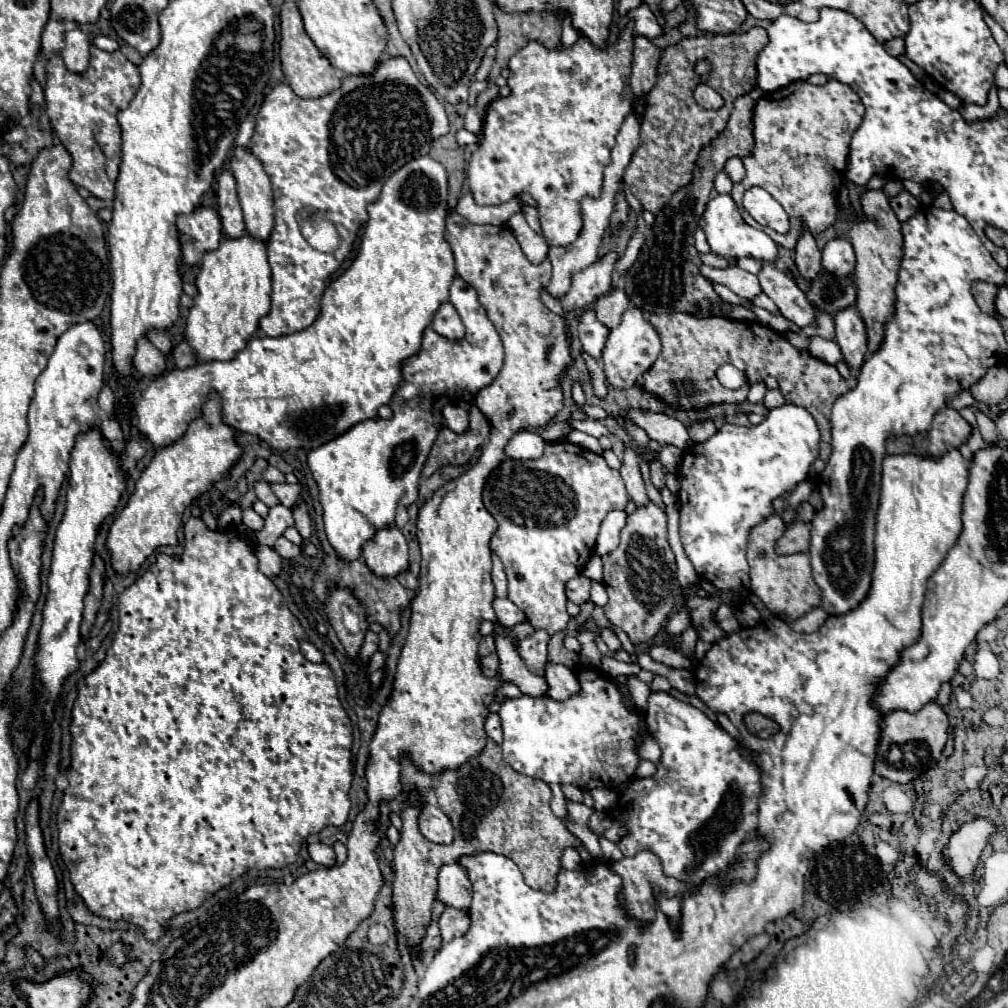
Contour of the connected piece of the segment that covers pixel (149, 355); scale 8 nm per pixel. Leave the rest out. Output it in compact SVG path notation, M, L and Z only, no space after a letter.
M140 338L140 342L136 342L136 354L132 358L132 364L144 376L160 376L166 370L164 354L146 338Z

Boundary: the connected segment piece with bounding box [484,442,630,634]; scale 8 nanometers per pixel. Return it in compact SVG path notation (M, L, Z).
M546 442L542 458L524 462L508 458L488 476L484 486L484 506L498 522L498 530L490 538L490 550L500 556L504 564L508 576L508 598L526 614L534 628L544 628L548 634L566 628L570 614L566 612L564 584L588 562L608 510L624 510L628 500L620 472L608 468L602 456L572 442Z

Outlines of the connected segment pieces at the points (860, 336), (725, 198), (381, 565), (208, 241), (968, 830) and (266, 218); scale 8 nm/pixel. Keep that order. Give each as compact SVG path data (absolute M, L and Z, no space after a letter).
M856 308L840 310L834 316L836 322L836 344L842 350L844 362L848 364L850 372L856 374L866 358L866 330L864 322Z
M728 194L714 196L706 206L704 218L706 218L704 232L708 236L708 244L710 244L712 252L716 252L720 256L750 256L750 258L756 258L762 262L774 262L778 258L778 246L772 242L772 238L766 236L764 232L748 226L742 220L734 200Z
M392 524L376 530L372 542L364 544L362 556L378 576L396 576L408 566L408 544L402 530Z
M196 208L188 216L180 216L180 246L182 262L186 266L200 264L200 258L208 250L216 250L222 238L222 224L214 208Z
M976 816L968 822L962 822L958 830L950 834L942 854L946 864L962 882L966 882L976 870L982 850L992 834L996 834L996 824L986 816Z
M234 146L230 152L230 170L236 178L236 188L238 188L238 198L244 210L244 222L246 222L246 230L250 236L258 238L258 240L268 240L270 232L274 228L274 204L272 204L272 186L270 186L270 178L264 172L264 166L260 166L260 160L242 146Z

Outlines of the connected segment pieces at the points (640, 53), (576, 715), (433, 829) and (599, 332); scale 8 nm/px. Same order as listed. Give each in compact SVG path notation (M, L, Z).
M636 36L634 40L634 62L632 62L632 74L630 74L630 86L636 98L648 94L656 82L656 68L660 50L654 46L650 38Z
M580 666L576 670L576 676L580 690L564 702L556 702L548 696L532 698L528 694L522 694L520 698L510 698L500 706L498 716L504 730L504 758L516 772L544 780L546 784L574 784L582 790L588 790L592 786L612 788L632 782L636 778L636 768L642 762L638 748L648 736L648 732L640 728L640 716L636 712L636 706L626 704L626 696L620 692L616 680L602 670L596 670L592 666Z
M424 804L422 812L420 812L420 832L424 834L424 838L428 838L430 842L436 844L450 844L454 840L454 830L450 824L450 818L432 804Z
M588 310L580 316L580 324L578 324L578 334L580 334L580 342L586 354L590 354L592 358L600 358L604 342L608 338L608 328L596 318L594 310Z

